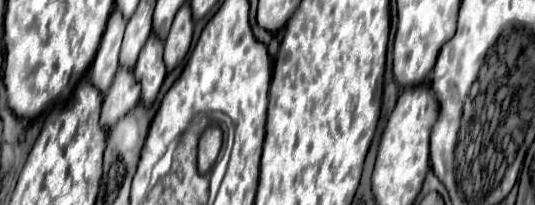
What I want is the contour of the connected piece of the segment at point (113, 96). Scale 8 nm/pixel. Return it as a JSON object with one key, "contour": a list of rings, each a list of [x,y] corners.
{"contour":[[[119,65],[115,79],[103,99],[103,113],[101,113],[103,127],[105,129],[113,127],[131,107],[135,107],[139,95],[141,95],[141,85],[135,81],[133,71],[125,65]]]}

